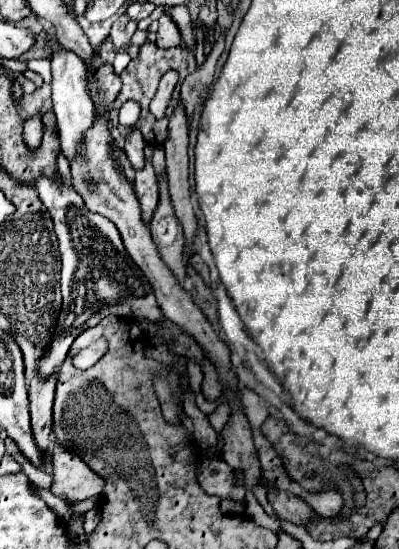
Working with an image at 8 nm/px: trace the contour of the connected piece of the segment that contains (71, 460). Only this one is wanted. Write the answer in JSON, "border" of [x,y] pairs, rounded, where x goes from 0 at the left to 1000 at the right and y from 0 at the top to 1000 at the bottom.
{"border":[[[133,811],[133,898],[188,916],[218,905],[248,905],[263,887],[258,869],[233,862],[188,825]]]}

